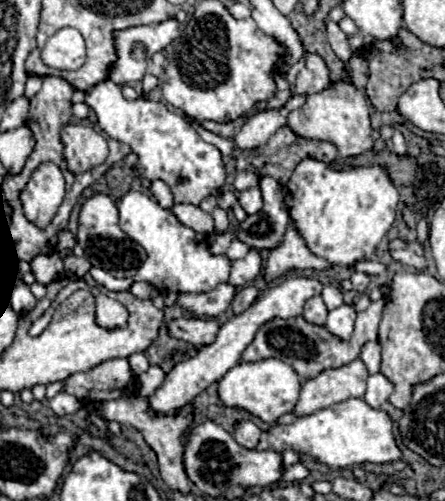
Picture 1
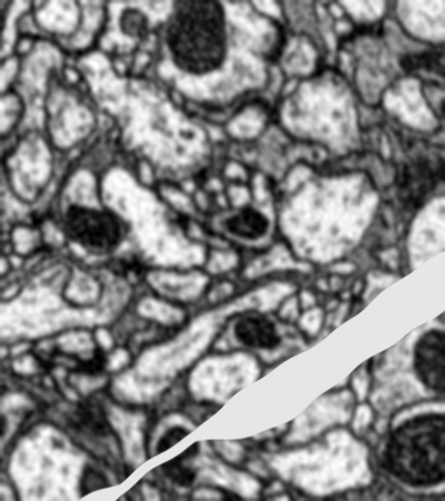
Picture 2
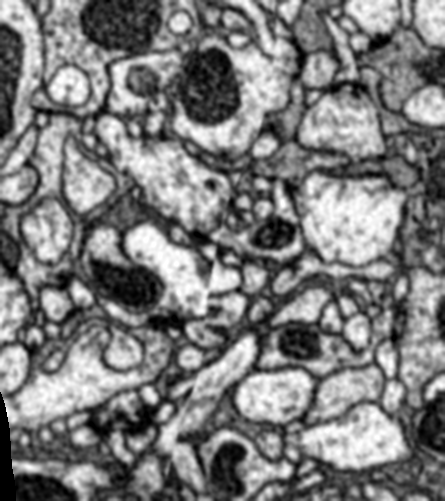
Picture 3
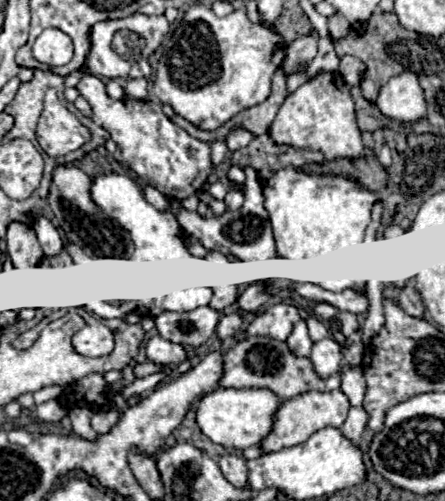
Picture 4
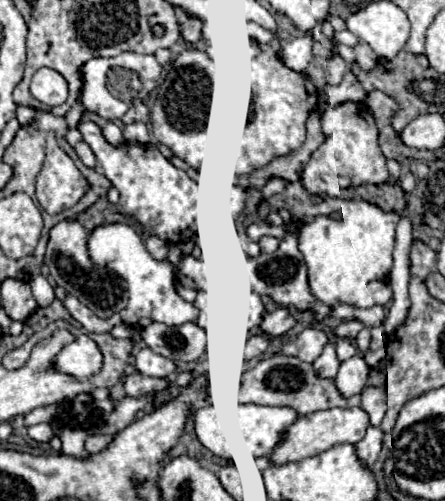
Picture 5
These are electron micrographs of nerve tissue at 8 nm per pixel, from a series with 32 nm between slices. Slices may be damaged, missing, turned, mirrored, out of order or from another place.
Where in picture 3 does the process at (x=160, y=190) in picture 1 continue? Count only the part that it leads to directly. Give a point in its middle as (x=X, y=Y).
(x=176, y=231)

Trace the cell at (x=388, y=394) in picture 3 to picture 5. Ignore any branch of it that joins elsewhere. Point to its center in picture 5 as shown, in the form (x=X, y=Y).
(x=368, y=450)

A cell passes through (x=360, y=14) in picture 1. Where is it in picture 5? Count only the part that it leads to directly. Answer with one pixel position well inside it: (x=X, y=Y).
(x=383, y=26)

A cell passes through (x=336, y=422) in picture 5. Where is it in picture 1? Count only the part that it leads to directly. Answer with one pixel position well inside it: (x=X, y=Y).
(x=332, y=386)

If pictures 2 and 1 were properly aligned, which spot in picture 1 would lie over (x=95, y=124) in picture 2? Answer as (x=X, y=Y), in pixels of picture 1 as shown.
(x=108, y=151)

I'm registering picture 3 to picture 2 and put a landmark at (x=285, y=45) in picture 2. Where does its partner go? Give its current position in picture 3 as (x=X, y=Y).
(x=302, y=65)

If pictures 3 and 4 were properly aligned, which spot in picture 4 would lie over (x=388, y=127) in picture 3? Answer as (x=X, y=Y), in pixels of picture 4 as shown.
(x=364, y=120)

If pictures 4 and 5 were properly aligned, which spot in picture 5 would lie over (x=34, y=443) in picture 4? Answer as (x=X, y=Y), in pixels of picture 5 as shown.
(x=24, y=466)

